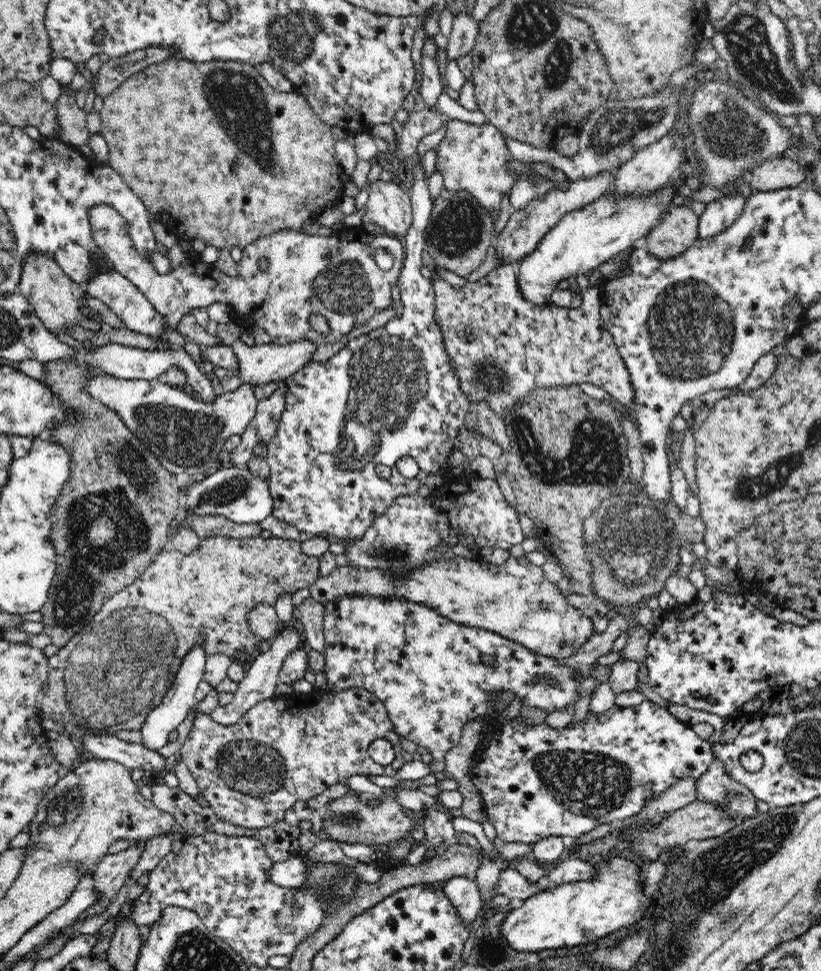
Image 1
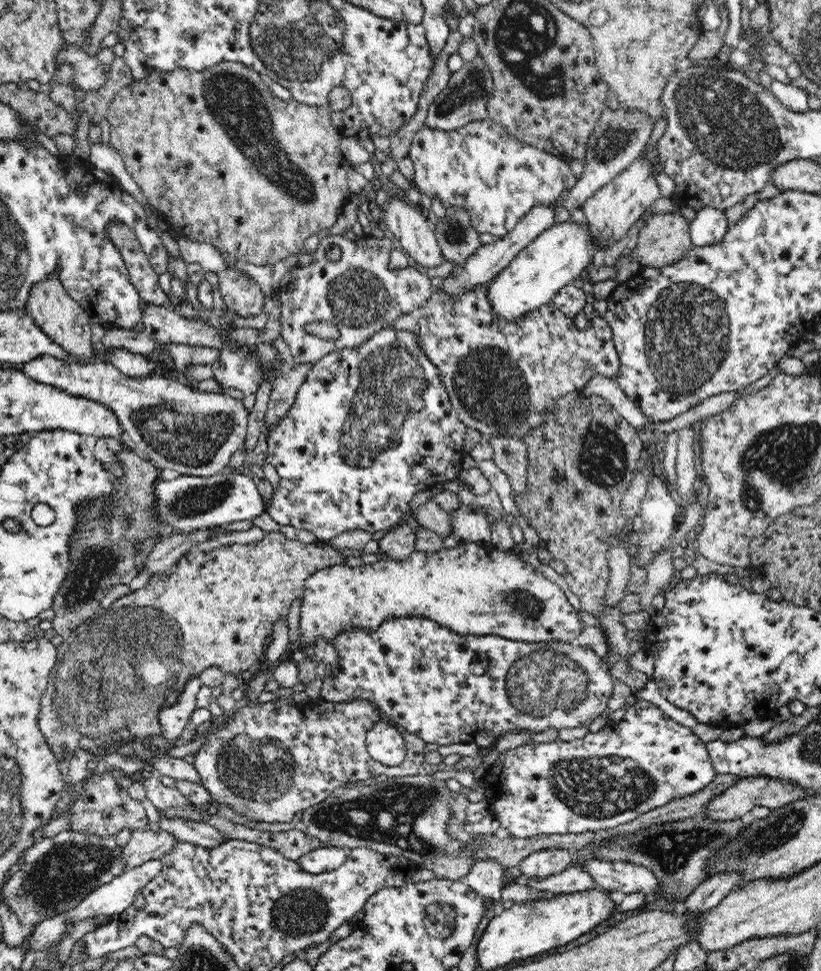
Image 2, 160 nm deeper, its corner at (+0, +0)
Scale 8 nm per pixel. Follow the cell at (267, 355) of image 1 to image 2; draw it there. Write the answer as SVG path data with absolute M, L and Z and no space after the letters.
M220 351L211 364L213 378L220 384L221 392L236 389L245 395L256 392L263 382L263 370L258 361L242 351Z

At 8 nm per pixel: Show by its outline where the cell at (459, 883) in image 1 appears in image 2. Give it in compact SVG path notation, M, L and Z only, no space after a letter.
M486 858L476 861L468 874L467 885L486 898L500 901L500 888L507 872L496 859Z

